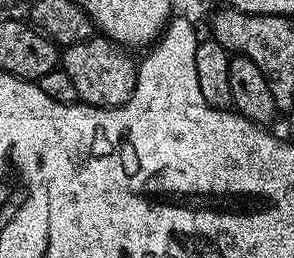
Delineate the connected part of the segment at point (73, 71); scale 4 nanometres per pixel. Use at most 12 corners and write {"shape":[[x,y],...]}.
{"shape":[[106,36],[81,38],[61,69],[89,106],[133,96],[137,62]]}

